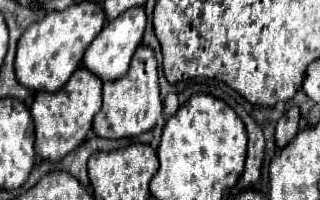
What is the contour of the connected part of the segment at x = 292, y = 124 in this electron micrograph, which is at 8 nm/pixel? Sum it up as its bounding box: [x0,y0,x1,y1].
[276,106,300,148]

